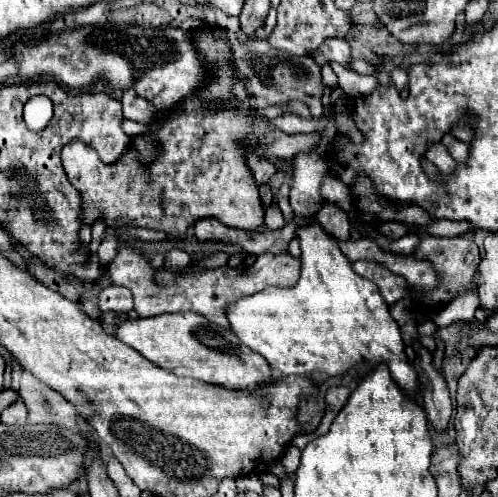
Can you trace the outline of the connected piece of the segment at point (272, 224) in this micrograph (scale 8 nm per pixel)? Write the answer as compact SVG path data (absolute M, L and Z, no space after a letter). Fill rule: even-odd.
M268 207L266 209L266 227L268 229L280 229L284 227L284 217L278 207Z

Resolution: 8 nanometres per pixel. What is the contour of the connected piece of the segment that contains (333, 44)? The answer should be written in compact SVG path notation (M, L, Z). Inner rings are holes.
M328 39L328 41L324 41L324 45L320 45L320 49L316 49L316 53L312 53L312 59L316 61L318 67L322 67L330 61L338 61L340 65L346 67L350 57L352 57L350 45L342 39Z

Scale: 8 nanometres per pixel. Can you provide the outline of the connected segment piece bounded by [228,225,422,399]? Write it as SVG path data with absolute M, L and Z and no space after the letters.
M312 225L298 231L300 249L302 249L302 275L292 289L276 289L266 287L264 291L244 297L228 307L228 321L236 337L244 341L250 349L260 353L270 365L274 377L278 375L310 375L310 373L324 373L326 377L344 377L350 371L356 371L358 377L370 373L376 365L386 363L390 369L392 379L400 385L408 399L420 397L420 381L416 369L408 363L404 353L404 341L400 337L398 323L390 317L388 305L380 297L378 287L354 273L350 259L342 255L338 249L338 241L328 237L320 229L320 225Z

